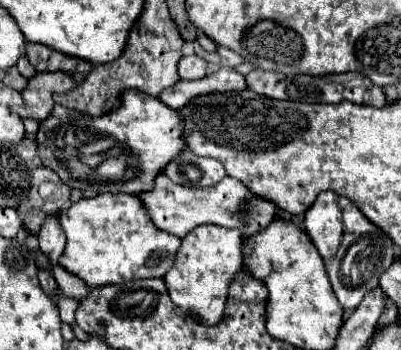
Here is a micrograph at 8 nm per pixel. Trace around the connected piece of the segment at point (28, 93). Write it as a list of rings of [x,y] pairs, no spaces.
[[[37,73],[33,79],[29,79],[29,87],[21,93],[25,107],[17,107],[17,113],[21,117],[43,121],[53,111],[53,93],[69,93],[75,87],[77,81],[69,73]]]

